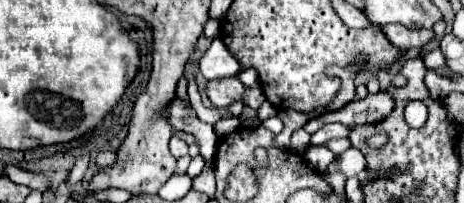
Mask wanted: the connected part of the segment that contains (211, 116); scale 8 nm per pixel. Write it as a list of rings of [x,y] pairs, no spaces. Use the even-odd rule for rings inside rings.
[[[189,58],[187,66],[185,66],[185,78],[187,78],[187,86],[189,86],[189,100],[191,100],[191,106],[193,110],[197,112],[197,118],[201,122],[207,122],[207,124],[213,124],[221,118],[221,112],[215,110],[215,108],[205,108],[201,104],[201,96],[199,96],[199,90],[197,90],[197,80],[193,76],[193,70],[195,70],[195,62],[193,58]]]

